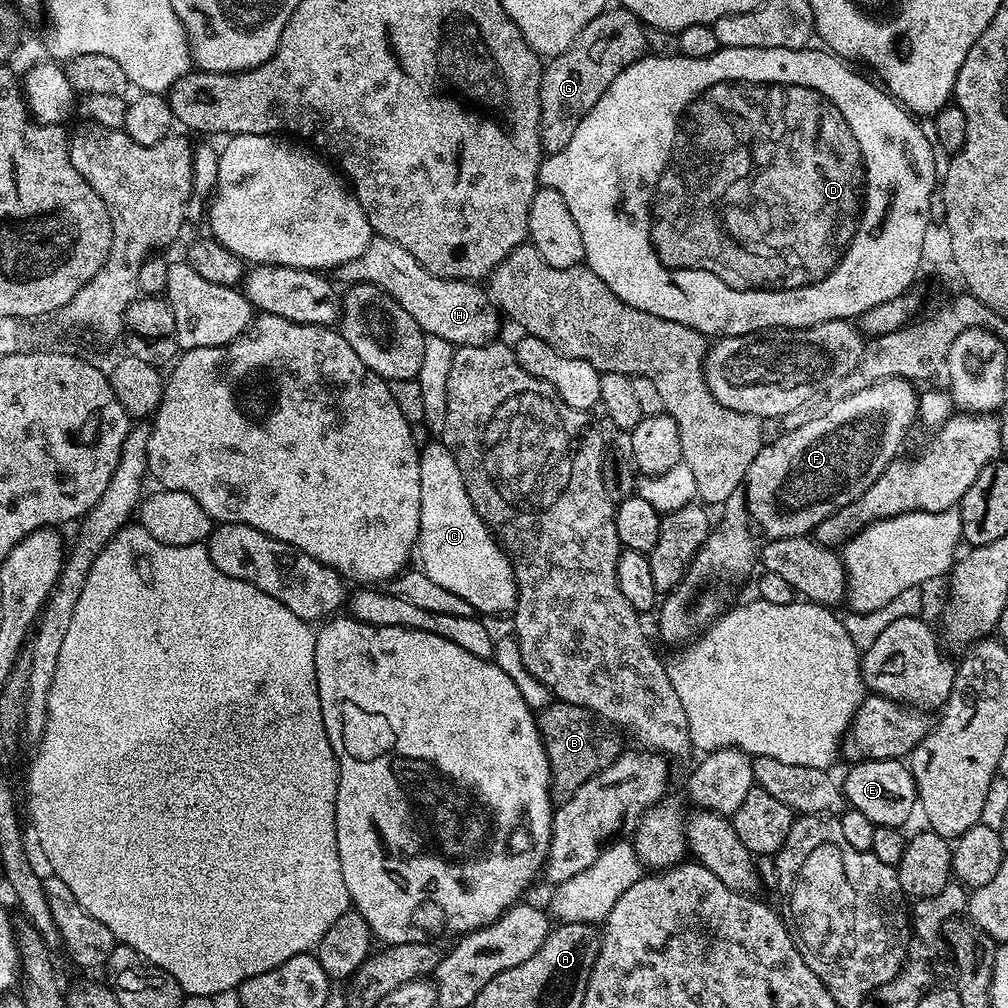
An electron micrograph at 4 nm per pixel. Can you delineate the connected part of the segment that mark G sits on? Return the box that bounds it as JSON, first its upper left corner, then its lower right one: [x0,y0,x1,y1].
[540,6,648,153]

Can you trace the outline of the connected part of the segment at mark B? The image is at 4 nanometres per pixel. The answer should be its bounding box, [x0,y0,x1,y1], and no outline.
[536,702,622,806]

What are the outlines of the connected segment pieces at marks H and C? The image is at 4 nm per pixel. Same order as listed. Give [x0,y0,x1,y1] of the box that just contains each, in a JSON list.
[[335,236,501,346],[418,442,516,617]]

